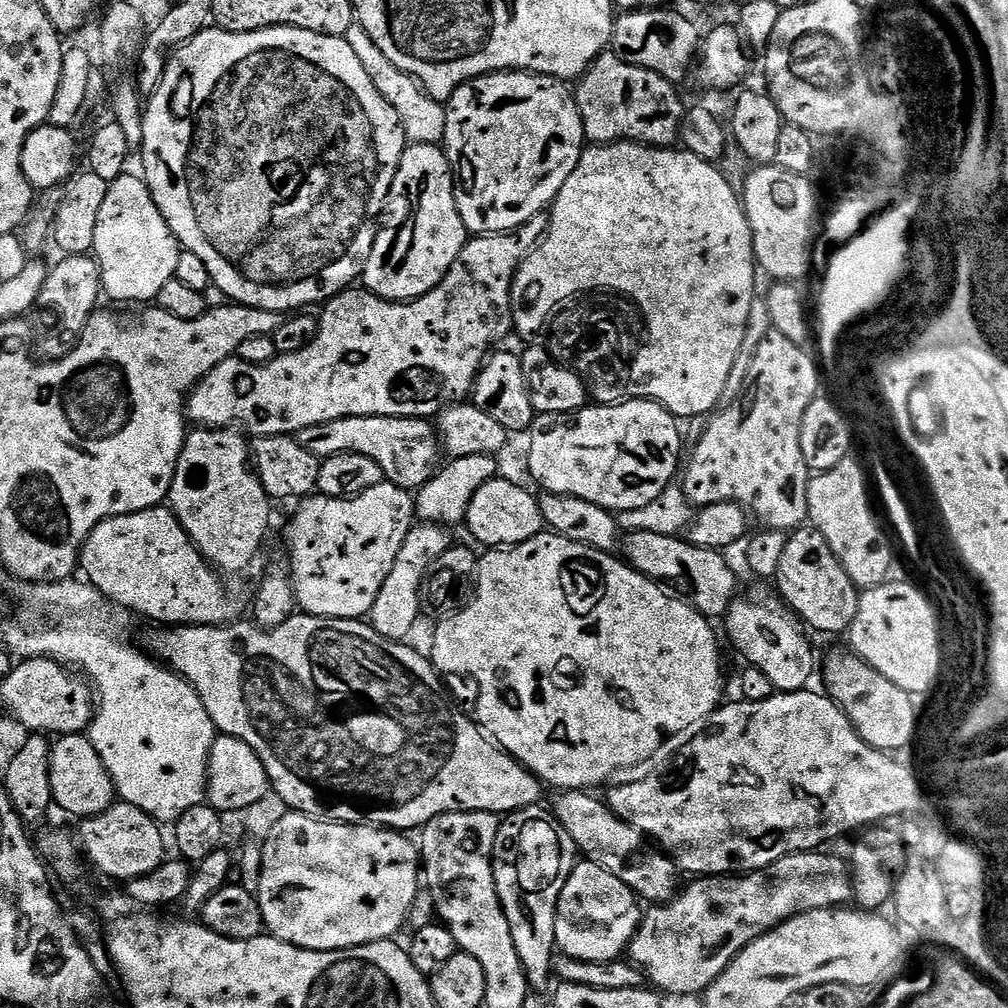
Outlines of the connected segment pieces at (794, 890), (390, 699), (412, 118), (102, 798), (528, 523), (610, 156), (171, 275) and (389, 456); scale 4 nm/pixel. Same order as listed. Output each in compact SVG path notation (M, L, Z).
M828 850L815 852L795 852L769 868L757 872L729 874L726 876L705 876L691 881L688 889L672 897L670 902L660 902L643 913L640 929L627 955L631 963L644 973L647 983L661 993L672 996L696 996L708 991L708 987L730 966L738 953L750 946L759 936L764 936L790 918L813 912L819 908L839 909L854 896L854 885L850 864L840 856L831 856Z
M297 614L292 616L286 622L282 622L282 626L277 628L259 628L254 622L247 622L248 624L240 624L241 622L229 622L219 626L210 624L189 624L187 626L160 626L155 630L157 632L148 632L144 636L144 640L149 644L151 655L155 657L159 663L170 666L172 671L185 680L198 694L198 698L202 698L202 706L206 706L206 714L210 714L210 718L214 722L217 733L225 736L233 736L242 742L246 742L246 746L250 746L250 750L254 750L254 754L258 754L258 758L262 758L262 766L266 766L266 774L268 775L268 782L271 791L276 792L276 796L285 805L285 809L293 812L304 812L308 816L314 816L318 820L330 820L333 824L367 824L377 828L390 828L393 830L409 830L408 828L416 828L415 830L423 829L425 824L429 824L434 818L438 818L447 812L494 812L497 814L507 814L510 812L517 812L523 808L534 808L541 803L540 800L546 791L545 785L533 774L524 767L520 761L512 757L508 752L505 752L499 744L493 742L486 735L483 728L476 723L471 715L463 716L458 709L452 704L447 704L444 699L447 698L448 692L444 689L441 673L437 672L436 667L432 665L431 659L427 655L424 656L420 652L415 652L412 648L407 648L407 643L398 640L387 640L382 638L382 634L378 634L372 629L371 623L365 622L363 619L359 620L331 620L325 616L310 616L307 614Z
M352 23L346 38L356 57L362 61L366 74L370 74L370 82L378 86L378 94L382 94L382 98L386 98L386 102L390 102L390 106L398 110L405 141L408 144L440 144L446 134L445 105L429 96L413 76L398 70L398 66L394 66L394 62L390 62L390 58L386 58L386 54L382 54L378 46L374 46L374 38L370 38L370 34L366 34L359 23Z
M87 735L61 736L52 744L50 760L50 786L52 799L57 809L69 812L75 818L91 818L102 814L112 804L117 803L116 787L94 750Z
M497 478L486 482L474 494L468 507L466 525L472 536L480 544L488 544L489 549L499 550L505 546L515 546L534 538L545 527L540 513L540 501L524 488L519 488L512 480Z
M621 140L619 144L588 146L585 147L578 166L574 166L574 174L566 178L566 186L562 186L556 201L552 203L547 234L520 263L516 272L512 283L512 326L517 337L523 332L536 332L536 328L540 328L540 316L544 316L544 312L548 312L548 308L552 308L556 300L568 296L568 292L576 292L576 288L592 288L592 284L613 284L615 288L624 288L624 292L632 292L632 296L636 296L636 300L644 304L644 312L648 312L648 320L652 320L652 348L646 356L640 356L640 364L636 364L636 380L644 384L644 388L640 388L640 397L655 400L671 416L677 418L707 417L721 403L722 390L726 390L726 378L730 378L734 358L738 358L738 350L742 350L750 306L758 298L756 272L758 273L756 251L741 197L730 190L729 183L713 161L698 158L676 146L654 148L650 144L633 144L630 140Z
M125 174L109 183L98 214L98 227L94 229L92 247L100 267L100 287L107 299L109 296L120 304L147 305L155 301L162 286L176 279L181 251L143 178Z
M351 416L338 418L334 422L318 422L318 426L306 426L295 433L298 443L310 450L310 454L321 458L338 454L366 454L366 458L374 458L378 466L382 466L387 483L396 484L400 488L419 490L431 476L435 476L442 464L442 445L438 428L431 419L415 416Z

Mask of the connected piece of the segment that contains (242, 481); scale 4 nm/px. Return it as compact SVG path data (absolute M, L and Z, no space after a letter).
M197 427L184 438L184 449L174 470L174 482L168 492L167 503L186 530L186 534L203 554L204 559L221 573L244 572L256 560L268 523L272 520L273 501L266 494L260 477L250 463L250 440L243 431L235 427L205 428Z

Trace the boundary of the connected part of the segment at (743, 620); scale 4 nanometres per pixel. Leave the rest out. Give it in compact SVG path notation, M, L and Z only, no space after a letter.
M752 588L745 596L743 593L732 601L726 617L728 636L733 646L748 659L747 663L770 678L776 692L799 692L809 687L808 679L818 668L818 656L816 660L811 642L804 637L801 621L779 595L768 588Z

